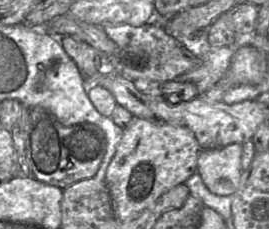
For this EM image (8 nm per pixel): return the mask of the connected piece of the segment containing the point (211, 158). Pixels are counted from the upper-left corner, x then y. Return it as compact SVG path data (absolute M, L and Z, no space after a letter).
M234 143L199 151L197 172L213 194L228 196L237 191L242 175L242 150L242 144Z

